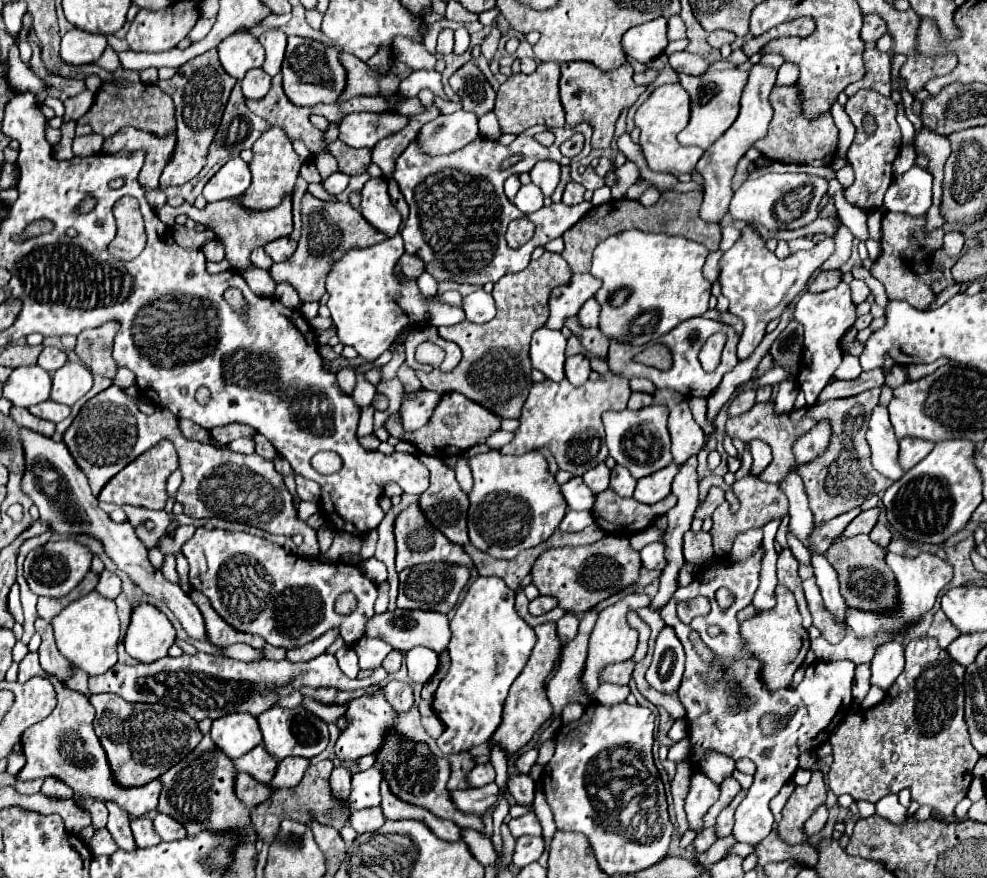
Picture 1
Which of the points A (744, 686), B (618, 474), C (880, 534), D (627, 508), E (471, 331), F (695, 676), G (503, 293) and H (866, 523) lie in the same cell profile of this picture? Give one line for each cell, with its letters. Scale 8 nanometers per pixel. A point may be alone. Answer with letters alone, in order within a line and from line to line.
A F
B
C
D
E G
H

